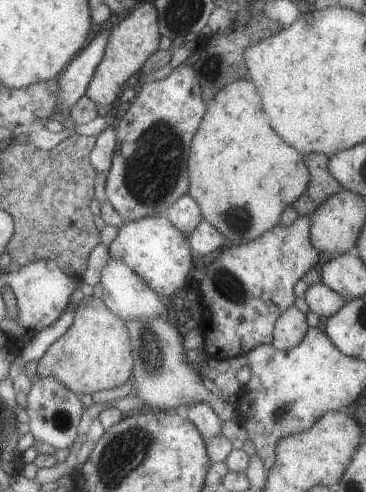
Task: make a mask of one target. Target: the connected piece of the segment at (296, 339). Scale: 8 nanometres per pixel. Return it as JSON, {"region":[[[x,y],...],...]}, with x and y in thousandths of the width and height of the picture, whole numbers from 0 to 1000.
{"region":[[[809,622],[773,634],[751,654],[746,671],[749,707],[779,713],[814,703],[842,671],[836,638]]]}

